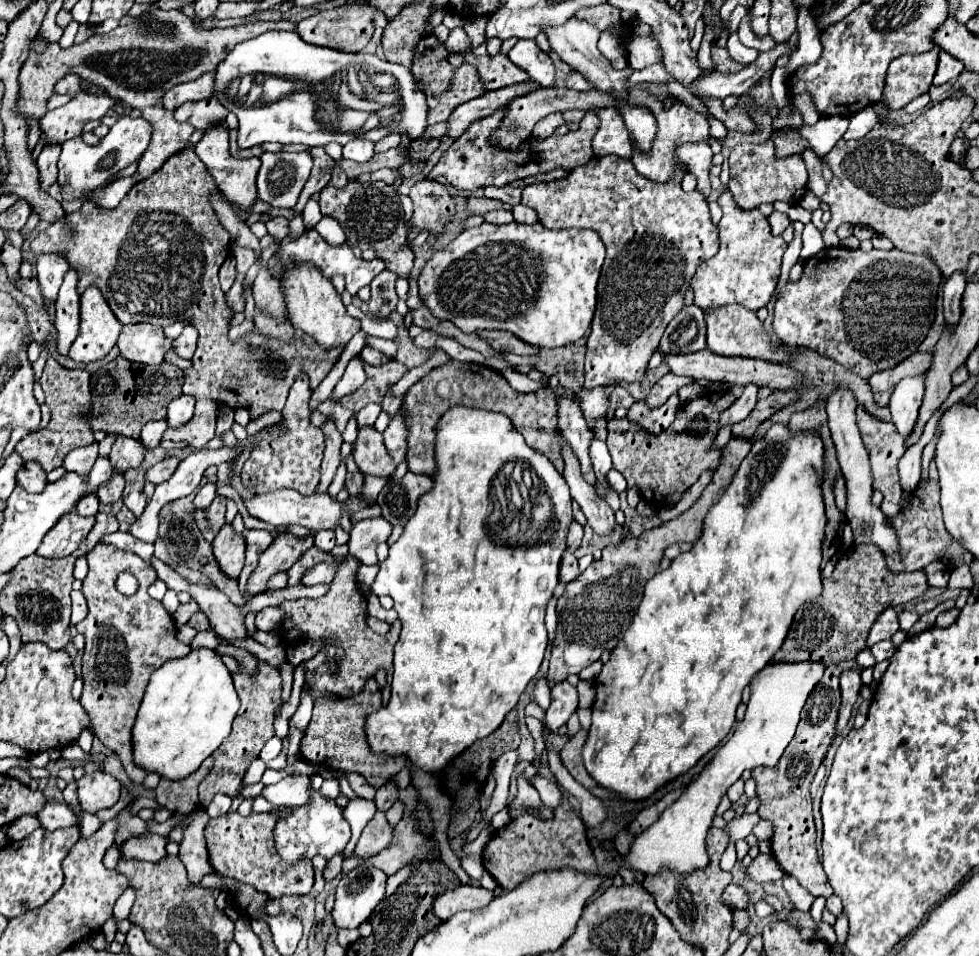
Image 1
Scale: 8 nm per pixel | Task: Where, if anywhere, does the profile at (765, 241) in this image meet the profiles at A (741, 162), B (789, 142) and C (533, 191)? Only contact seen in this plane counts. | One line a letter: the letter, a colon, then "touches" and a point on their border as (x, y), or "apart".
A: touches (738, 204)
B: apart
C: touches (707, 258)

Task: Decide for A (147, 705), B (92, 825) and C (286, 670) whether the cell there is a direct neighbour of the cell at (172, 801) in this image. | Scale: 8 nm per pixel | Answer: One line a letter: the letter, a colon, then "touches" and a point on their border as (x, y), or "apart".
A: touches (187, 776)
B: apart
C: apart

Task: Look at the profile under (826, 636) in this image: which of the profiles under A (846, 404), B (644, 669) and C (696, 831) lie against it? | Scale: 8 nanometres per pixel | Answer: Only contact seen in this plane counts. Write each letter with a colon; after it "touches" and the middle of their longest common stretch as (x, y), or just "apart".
A: touches (882, 556)
B: touches (794, 615)
C: touches (800, 661)

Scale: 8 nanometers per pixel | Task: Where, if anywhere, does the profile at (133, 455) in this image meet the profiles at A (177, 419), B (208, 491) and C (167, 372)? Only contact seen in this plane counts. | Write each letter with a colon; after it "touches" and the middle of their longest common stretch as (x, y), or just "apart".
A: apart
B: apart
C: touches (127, 436)

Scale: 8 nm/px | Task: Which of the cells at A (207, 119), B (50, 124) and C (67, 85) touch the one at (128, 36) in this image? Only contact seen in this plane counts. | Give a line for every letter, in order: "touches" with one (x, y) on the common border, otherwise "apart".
A: touches (183, 121)
B: touches (110, 95)
C: touches (63, 76)

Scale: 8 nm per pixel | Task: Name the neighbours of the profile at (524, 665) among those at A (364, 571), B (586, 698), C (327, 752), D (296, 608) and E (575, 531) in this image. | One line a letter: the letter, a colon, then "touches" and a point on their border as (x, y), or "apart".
A: touches (376, 575)
B: apart
C: touches (370, 747)
D: touches (397, 641)
E: touches (566, 535)

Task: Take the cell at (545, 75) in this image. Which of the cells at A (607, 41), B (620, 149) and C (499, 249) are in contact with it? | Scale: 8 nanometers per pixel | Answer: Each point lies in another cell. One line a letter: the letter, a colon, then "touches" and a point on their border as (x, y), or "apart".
A: apart
B: apart
C: apart

